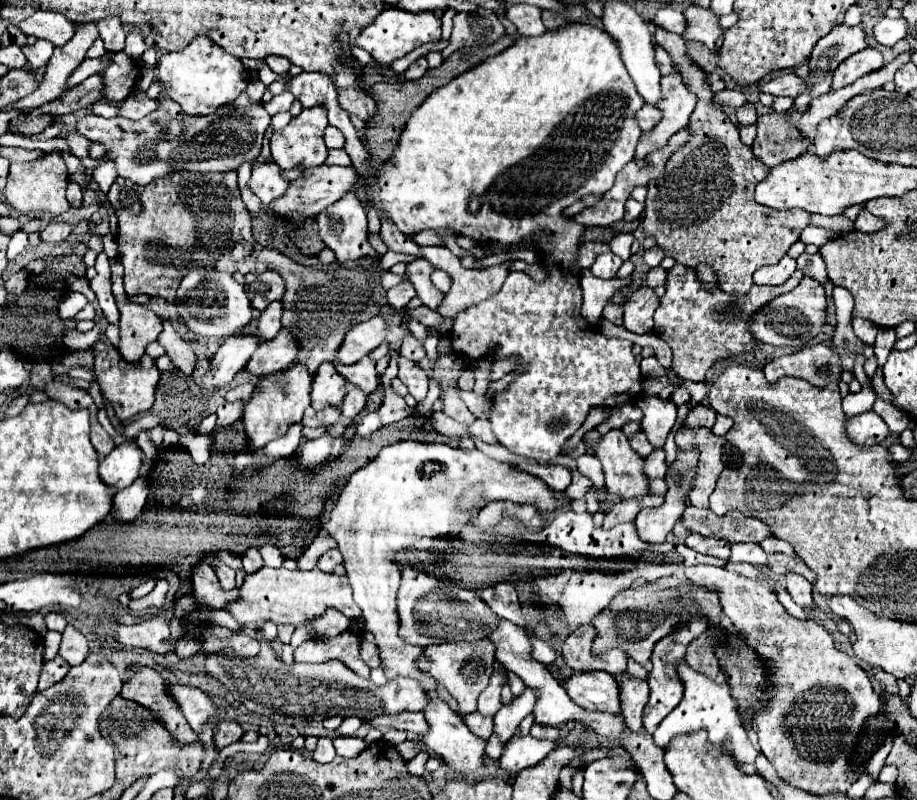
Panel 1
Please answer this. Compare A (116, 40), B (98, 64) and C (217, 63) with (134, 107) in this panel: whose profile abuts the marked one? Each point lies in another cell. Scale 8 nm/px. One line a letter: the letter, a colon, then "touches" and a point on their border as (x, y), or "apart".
A: apart
B: apart
C: touches (150, 96)

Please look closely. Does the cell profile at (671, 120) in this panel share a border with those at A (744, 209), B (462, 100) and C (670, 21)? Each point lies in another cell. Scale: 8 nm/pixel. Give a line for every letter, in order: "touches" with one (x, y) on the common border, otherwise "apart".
A: touches (691, 92)
B: touches (636, 144)
C: apart

